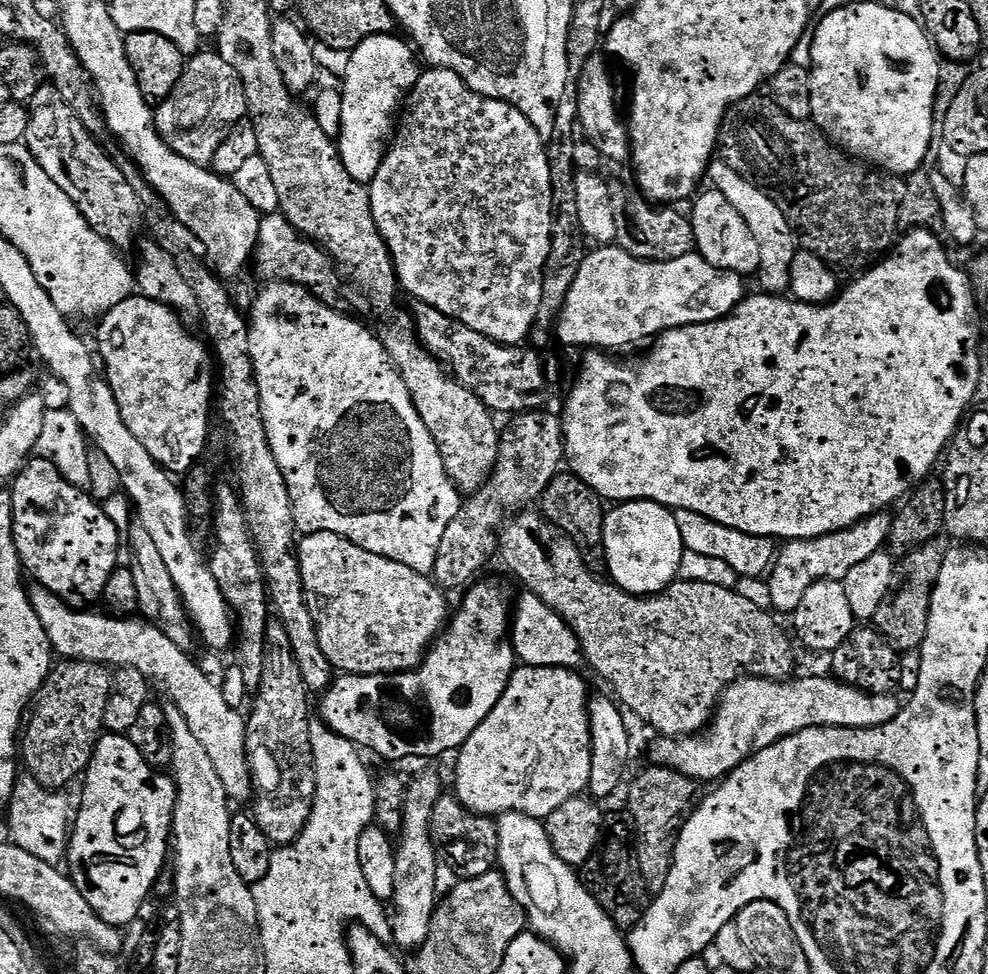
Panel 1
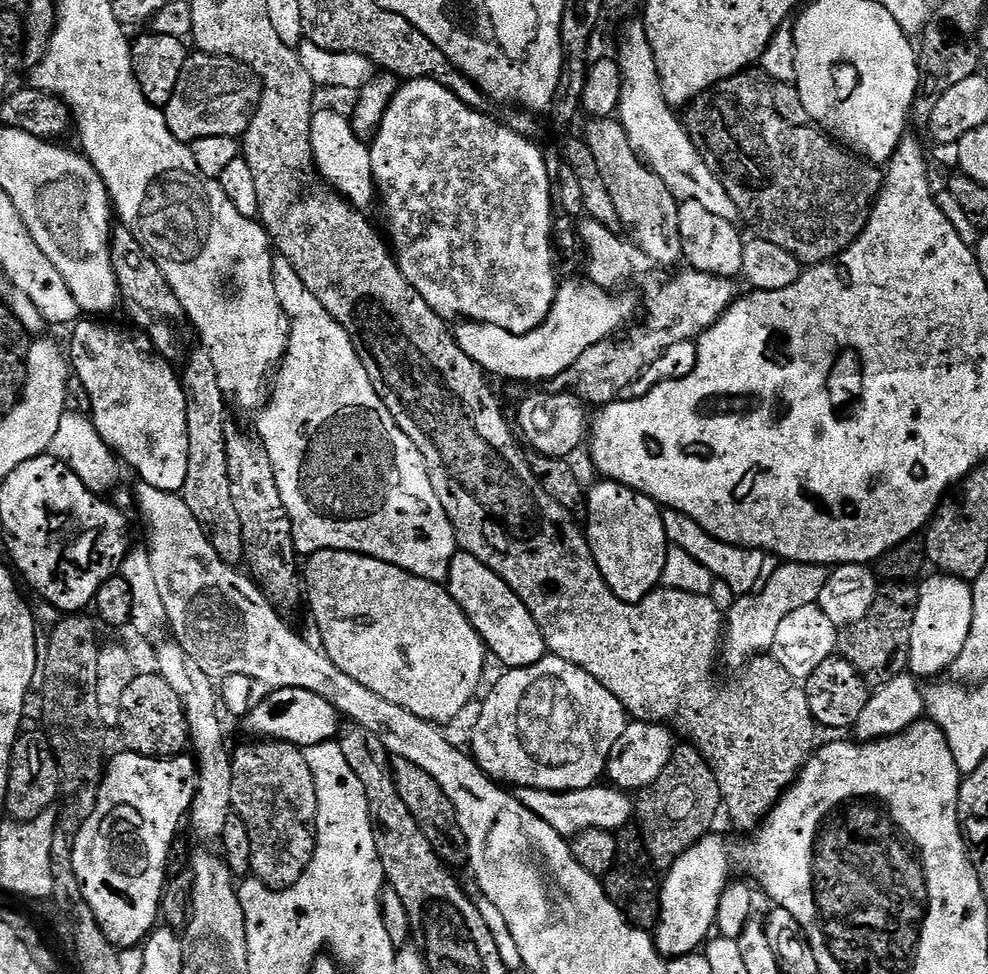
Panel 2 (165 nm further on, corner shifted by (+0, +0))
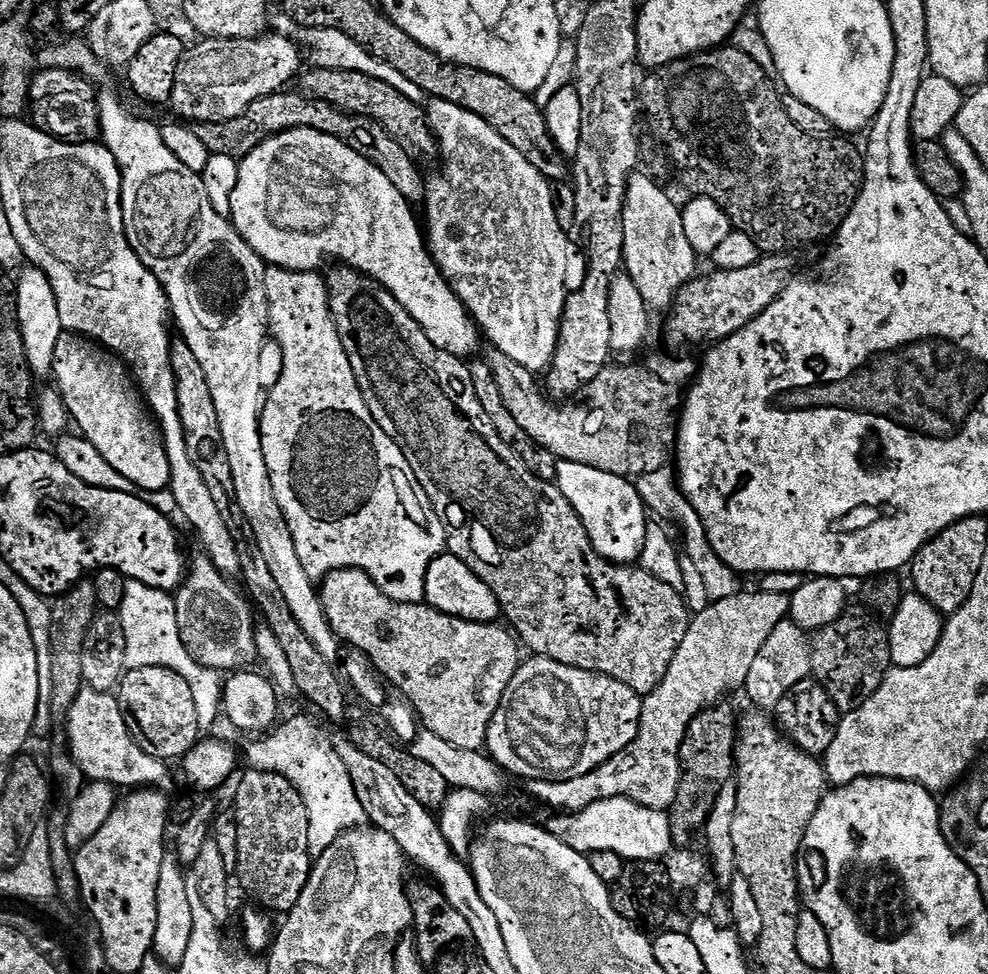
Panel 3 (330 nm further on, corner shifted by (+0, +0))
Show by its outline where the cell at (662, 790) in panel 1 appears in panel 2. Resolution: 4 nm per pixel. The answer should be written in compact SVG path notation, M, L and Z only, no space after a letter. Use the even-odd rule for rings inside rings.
M684 742L681 748L679 745L655 782L639 789L634 800L634 824L640 830L653 869L672 868L683 852L693 848L701 836L709 835L708 827L721 808L720 787L702 753L691 742Z

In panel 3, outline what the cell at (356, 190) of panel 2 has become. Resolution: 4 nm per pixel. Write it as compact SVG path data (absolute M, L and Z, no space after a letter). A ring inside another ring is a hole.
M309 128L286 130L268 140L263 140L249 156L243 157L239 161L239 165L238 186L234 186L234 198L230 198L230 210L232 211L230 219L238 230L238 234L242 234L242 238L246 238L246 242L264 259L265 264L274 268L285 268L291 272L315 272L323 269L323 264L328 259L332 259L336 260L332 262L356 268L359 272L369 276L371 280L379 282L386 290L390 290L390 294L394 294L394 298L408 311L410 318L414 318L414 322L418 322L418 326L422 326L426 338L430 338L430 342L434 342L434 346L438 346L438 350L446 350L452 356L461 358L472 358L477 355L476 347L479 346L480 340L482 344L482 333L476 321L468 313L463 302L456 297L456 291L450 287L447 278L440 272L440 267L436 265L431 252L428 251L421 221L418 219L417 213L416 216L412 213L415 212L413 205L409 204L406 198L402 198L402 194L398 194L394 182L390 182L390 178L386 178L386 174L382 174L382 170L378 170L378 166L374 166L369 160L362 158L362 154L350 150L350 146L338 142L338 138Z

